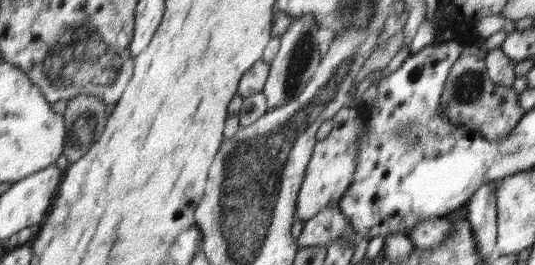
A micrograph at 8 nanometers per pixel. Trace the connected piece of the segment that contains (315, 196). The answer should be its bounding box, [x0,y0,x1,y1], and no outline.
[297,107,363,222]

